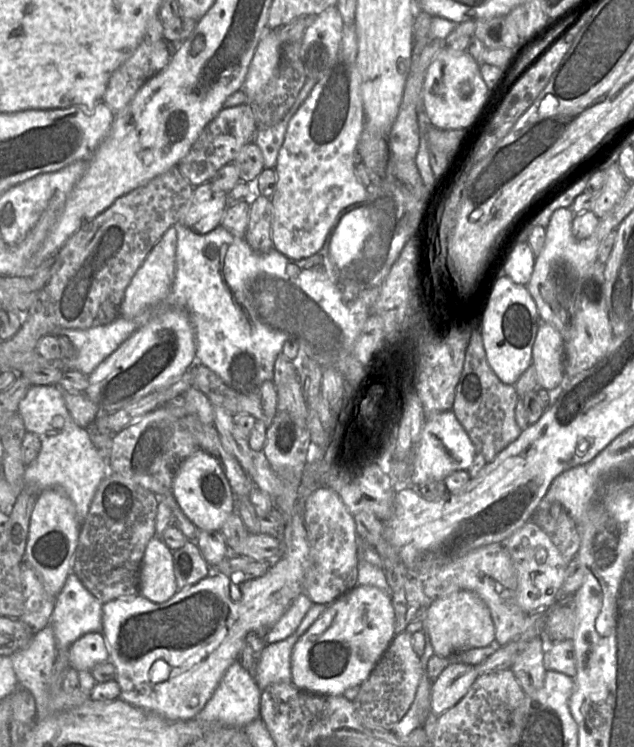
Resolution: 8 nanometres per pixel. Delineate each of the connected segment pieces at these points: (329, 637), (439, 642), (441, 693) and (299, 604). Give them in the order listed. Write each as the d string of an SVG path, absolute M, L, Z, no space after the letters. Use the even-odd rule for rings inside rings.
M356 585L353 589L346 590L337 600L331 603L326 611L309 627L309 629L298 639L293 647L291 655L291 682L297 688L305 688L309 692L321 695L339 696L353 686L360 686L370 675L378 661L388 649L395 637L395 612L391 597L384 590L375 586Z
M460 590L433 601L425 610L423 628L430 638L434 653L442 657L488 646L495 641L494 623L487 605L468 590Z
M453 662L433 680L430 700L431 713L439 716L466 694L472 683L479 677L475 666Z
M305 593L299 595L276 625L267 633L265 643L279 642L293 634L312 605L313 602Z

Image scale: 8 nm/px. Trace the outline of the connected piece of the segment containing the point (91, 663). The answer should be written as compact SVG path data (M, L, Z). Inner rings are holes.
M90 632L68 647L70 664L77 671L90 671L97 664L108 661L106 639L102 632Z

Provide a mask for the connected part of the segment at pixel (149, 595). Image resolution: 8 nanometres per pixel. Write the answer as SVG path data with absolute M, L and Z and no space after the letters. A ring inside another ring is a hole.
M159 536L146 546L139 573L139 594L151 602L163 603L179 591L172 554Z

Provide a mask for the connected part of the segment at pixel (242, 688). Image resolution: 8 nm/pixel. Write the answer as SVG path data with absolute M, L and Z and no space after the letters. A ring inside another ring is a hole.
M236 660L226 670L213 695L196 715L196 718L209 725L243 727L260 717L260 705L261 690L253 675Z

